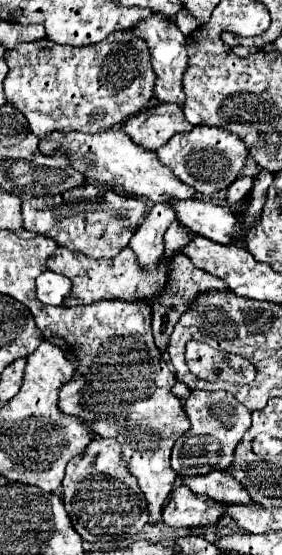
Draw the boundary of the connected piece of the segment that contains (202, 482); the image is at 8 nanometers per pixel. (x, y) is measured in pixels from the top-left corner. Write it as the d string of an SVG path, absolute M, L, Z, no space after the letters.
M211 470L209 474L203 476L183 476L183 484L197 494L205 494L213 498L215 502L227 502L227 504L251 502L245 488L233 476L227 476L221 470Z

